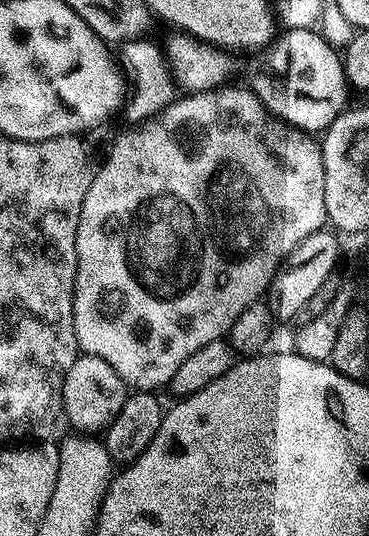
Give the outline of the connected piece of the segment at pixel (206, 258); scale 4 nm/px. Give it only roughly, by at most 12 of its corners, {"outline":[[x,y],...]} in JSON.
{"outline":[[177,99],[84,194],[74,329],[165,389],[326,220],[321,143]]}

